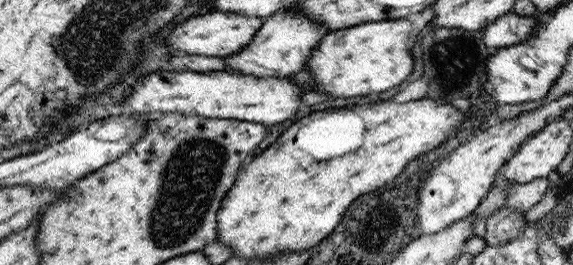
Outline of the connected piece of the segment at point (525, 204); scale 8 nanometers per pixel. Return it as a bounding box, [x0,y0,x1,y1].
[504,177,552,213]

